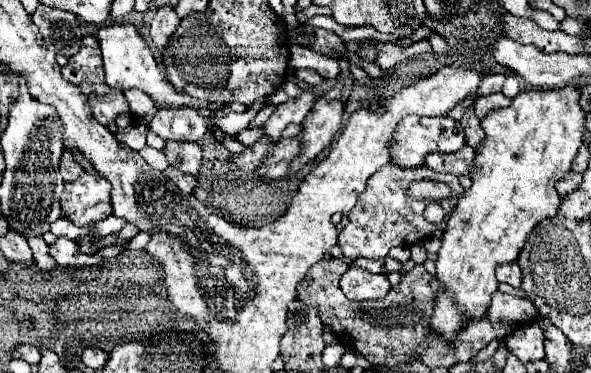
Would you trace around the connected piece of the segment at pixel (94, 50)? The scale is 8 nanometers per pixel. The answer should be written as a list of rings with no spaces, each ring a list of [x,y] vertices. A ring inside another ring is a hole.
[[[84,36],[82,38],[80,50],[74,56],[68,58],[66,66],[62,66],[62,76],[68,82],[76,84],[86,94],[88,104],[90,104],[96,120],[100,124],[104,124],[104,126],[110,126],[120,112],[128,112],[130,110],[124,94],[120,90],[114,90],[114,88],[106,86],[106,82],[104,82],[104,66],[102,66],[102,56],[100,56],[100,44],[98,44],[98,40],[94,36]]]

